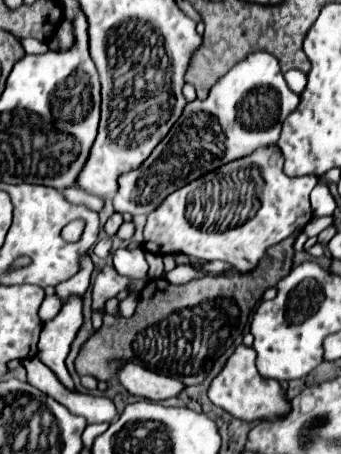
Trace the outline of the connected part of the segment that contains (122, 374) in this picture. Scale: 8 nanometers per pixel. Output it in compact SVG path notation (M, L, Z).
M132 362L122 366L122 370L118 370L118 382L130 394L148 398L148 400L168 400L168 398L178 396L186 388L180 380L154 374Z

